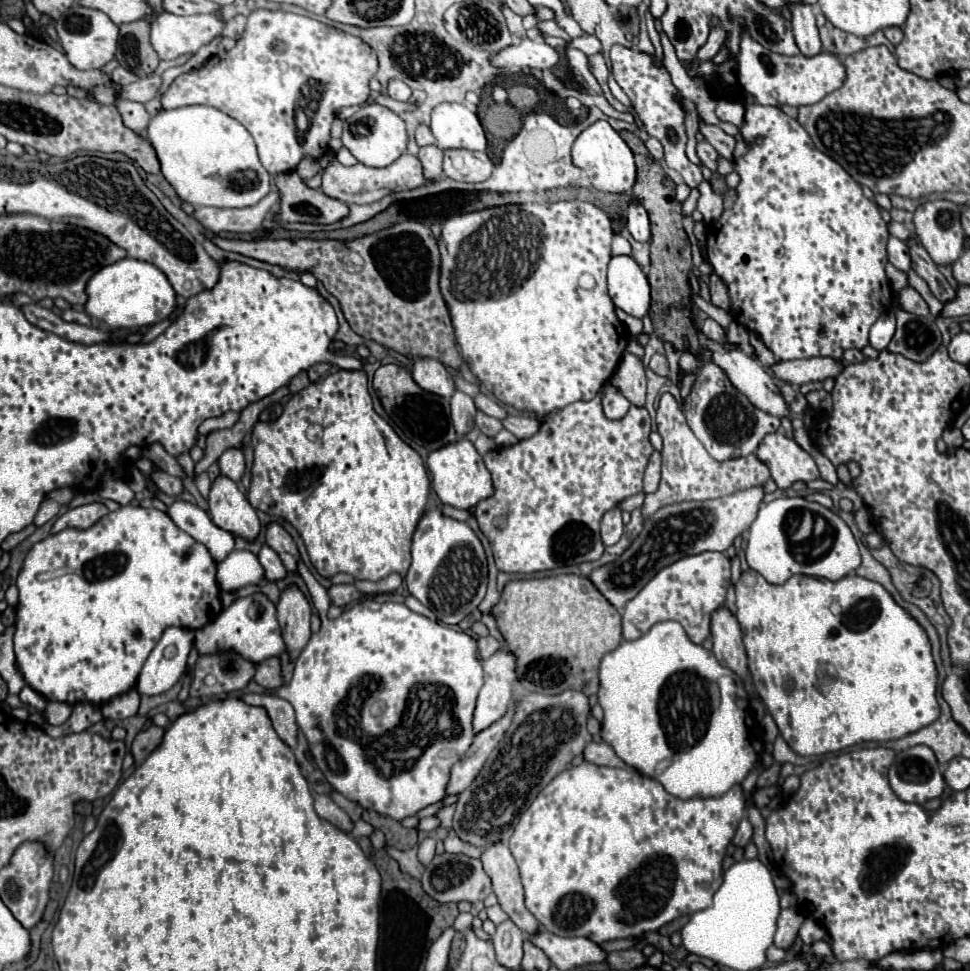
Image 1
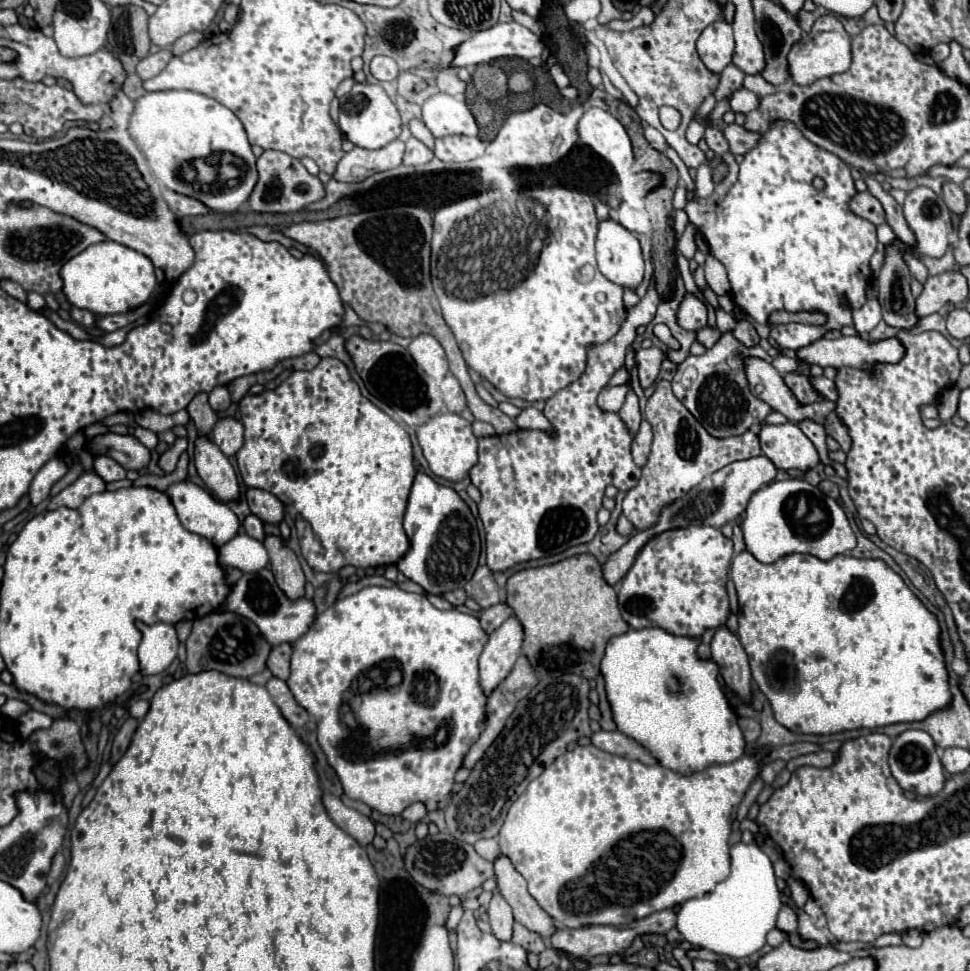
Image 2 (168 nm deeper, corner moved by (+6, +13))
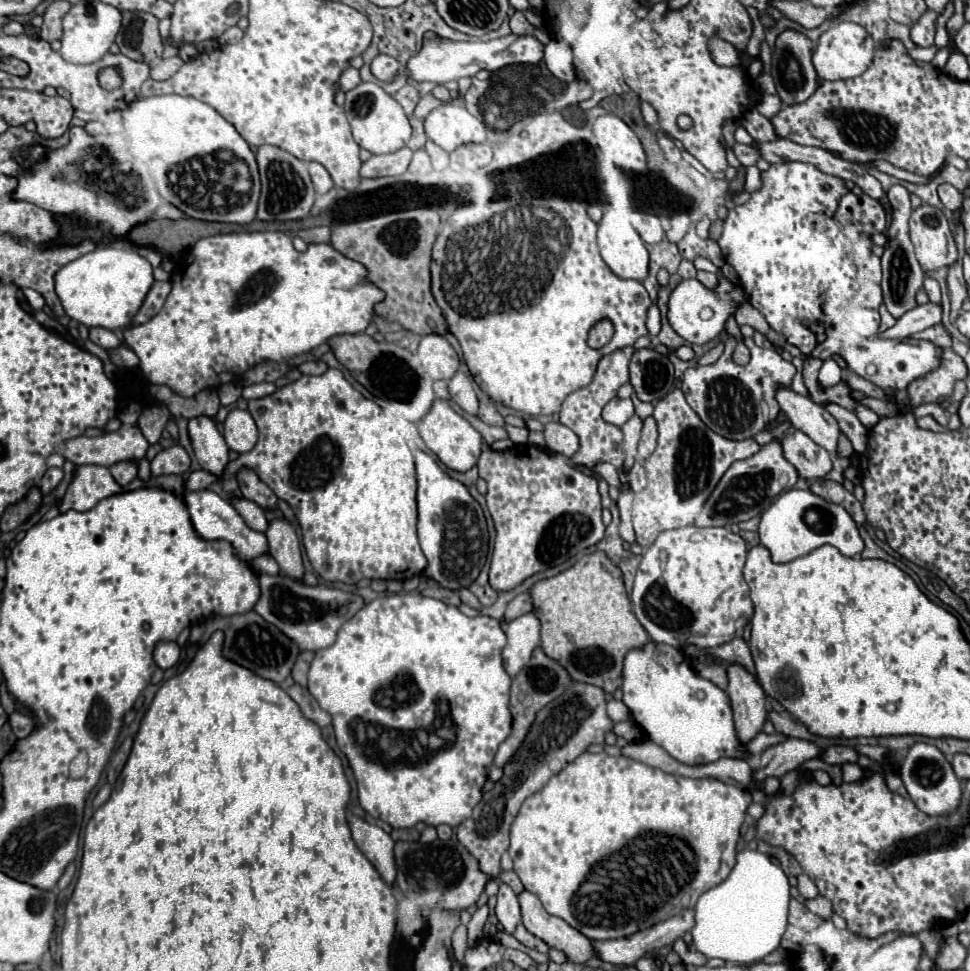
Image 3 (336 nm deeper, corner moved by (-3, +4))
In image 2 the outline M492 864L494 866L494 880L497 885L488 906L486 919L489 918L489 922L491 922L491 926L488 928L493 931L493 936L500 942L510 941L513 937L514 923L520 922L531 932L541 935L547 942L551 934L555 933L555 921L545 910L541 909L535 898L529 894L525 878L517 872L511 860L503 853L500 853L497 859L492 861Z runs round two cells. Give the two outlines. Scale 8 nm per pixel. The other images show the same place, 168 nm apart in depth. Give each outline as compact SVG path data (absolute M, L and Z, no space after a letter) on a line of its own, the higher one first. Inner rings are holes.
M500 853L492 864L496 891L499 891L511 906L515 921L523 924L531 932L541 935L547 942L551 934L555 933L555 921L529 894L525 878L517 872L511 860L503 853Z
M495 891L490 900L488 910L486 913L486 919L489 918L491 926L489 929L493 931L493 936L500 940L500 942L510 941L513 937L513 925L516 923L512 908L503 899L502 894L499 891Z

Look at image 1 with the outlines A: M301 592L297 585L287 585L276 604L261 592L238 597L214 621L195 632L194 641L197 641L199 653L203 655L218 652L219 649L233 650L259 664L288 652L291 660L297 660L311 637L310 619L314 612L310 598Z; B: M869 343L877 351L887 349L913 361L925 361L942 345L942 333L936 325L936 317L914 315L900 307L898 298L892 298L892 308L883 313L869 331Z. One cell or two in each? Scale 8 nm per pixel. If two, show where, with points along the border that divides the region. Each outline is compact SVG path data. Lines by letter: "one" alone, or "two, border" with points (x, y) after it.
A: two, border (276, 604), (276, 617), (287, 651)
B: two, border (891, 308), (895, 319), (895, 327), (886, 348)

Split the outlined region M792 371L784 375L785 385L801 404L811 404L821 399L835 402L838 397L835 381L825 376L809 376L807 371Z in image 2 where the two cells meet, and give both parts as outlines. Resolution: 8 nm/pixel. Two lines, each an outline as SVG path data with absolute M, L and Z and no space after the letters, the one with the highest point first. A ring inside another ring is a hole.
M792 371L790 374L785 374L785 385L801 404L818 402L822 399L822 396L815 392L814 387L811 387L809 373L807 371L804 371L805 374L801 373L802 371Z
M809 376L811 387L814 387L815 392L822 396L822 399L827 399L835 402L838 397L835 381L825 376Z

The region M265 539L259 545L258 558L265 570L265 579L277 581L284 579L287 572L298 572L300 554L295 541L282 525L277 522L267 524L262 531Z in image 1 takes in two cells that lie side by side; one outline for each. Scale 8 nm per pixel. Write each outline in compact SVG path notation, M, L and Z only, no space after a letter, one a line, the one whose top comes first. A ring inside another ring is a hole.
M277 522L267 524L262 531L262 537L264 533L265 539L262 540L262 543L269 545L277 552L287 572L297 573L300 554L291 535Z
M264 543L259 545L259 549L258 558L263 570L265 570L264 578L270 582L284 579L287 569L283 566L283 562L281 562L277 552L274 551L272 547L269 547L269 545Z

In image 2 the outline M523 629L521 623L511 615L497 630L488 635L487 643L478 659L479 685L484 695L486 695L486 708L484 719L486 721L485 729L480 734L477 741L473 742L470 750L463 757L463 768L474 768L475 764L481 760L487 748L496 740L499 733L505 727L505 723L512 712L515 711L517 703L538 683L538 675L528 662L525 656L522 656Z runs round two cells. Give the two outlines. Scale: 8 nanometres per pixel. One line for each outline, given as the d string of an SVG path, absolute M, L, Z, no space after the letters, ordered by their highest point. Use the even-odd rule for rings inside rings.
M514 615L488 635L478 659L479 685L486 697L507 678L515 661L522 656L523 637L521 623Z
M520 656L515 661L513 669L511 669L511 673L507 678L496 686L491 695L486 697L486 708L484 712L484 719L486 721L485 729L483 733L480 734L479 738L477 738L477 741L473 742L470 750L465 753L465 757L463 757L462 761L463 768L474 768L475 764L481 760L487 748L491 746L491 743L496 740L501 730L505 727L507 719L509 719L509 716L515 711L515 707L517 707L519 700L522 700L522 698L525 698L525 696L529 694L538 683L538 679L538 675L535 673L535 670L530 665L527 658L525 658L525 656Z

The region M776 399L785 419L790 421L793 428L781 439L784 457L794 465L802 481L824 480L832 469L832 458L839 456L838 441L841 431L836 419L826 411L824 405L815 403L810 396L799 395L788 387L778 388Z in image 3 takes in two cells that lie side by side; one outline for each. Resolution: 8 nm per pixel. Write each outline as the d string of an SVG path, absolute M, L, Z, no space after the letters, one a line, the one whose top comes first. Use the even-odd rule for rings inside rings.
M788 387L778 388L776 399L793 430L808 435L814 443L826 449L832 458L839 456L841 431L836 419L826 411L824 405L815 403L810 396L799 395Z
M792 430L781 442L784 457L794 465L802 481L824 480L832 469L832 457L828 451L802 431Z

